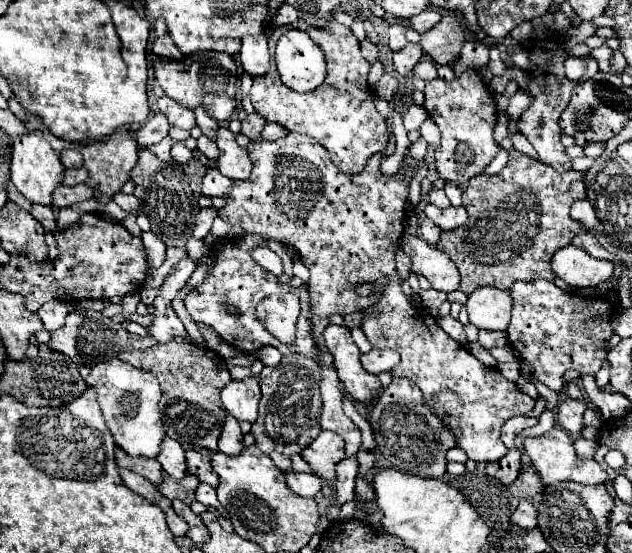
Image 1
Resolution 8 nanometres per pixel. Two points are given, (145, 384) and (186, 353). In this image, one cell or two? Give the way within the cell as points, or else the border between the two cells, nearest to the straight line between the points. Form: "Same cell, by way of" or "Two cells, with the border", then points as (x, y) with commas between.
Two cells, with the border (118, 357), (128, 365), (150, 372), (159, 381), (161, 387), (159, 410), (160, 415), (162, 415), (163, 428), (166, 435)

